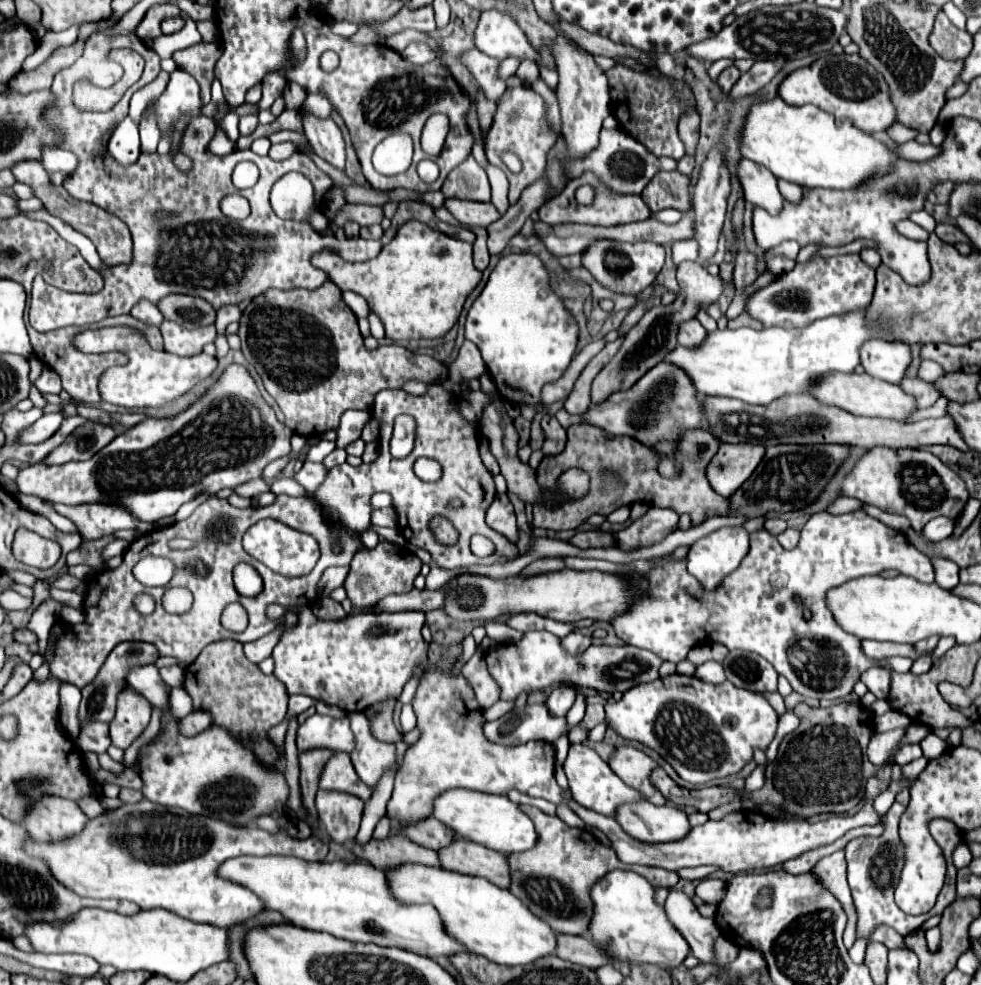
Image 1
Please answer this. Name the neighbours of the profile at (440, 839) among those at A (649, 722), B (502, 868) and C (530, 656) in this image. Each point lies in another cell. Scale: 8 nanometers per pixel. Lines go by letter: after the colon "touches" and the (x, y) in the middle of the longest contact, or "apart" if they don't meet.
A: apart
B: touches (448, 845)
C: apart

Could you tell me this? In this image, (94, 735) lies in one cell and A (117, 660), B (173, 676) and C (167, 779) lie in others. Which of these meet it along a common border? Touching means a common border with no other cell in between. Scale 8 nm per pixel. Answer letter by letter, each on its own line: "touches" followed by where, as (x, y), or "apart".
A: touches (97, 721)
B: apart
C: apart

